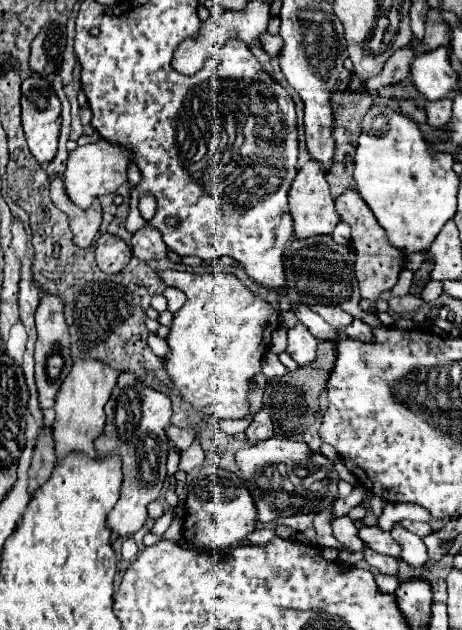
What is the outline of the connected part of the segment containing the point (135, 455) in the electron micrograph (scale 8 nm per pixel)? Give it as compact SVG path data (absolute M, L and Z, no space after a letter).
M124 370L106 402L106 428L96 438L98 456L120 454L124 482L120 488L120 500L108 514L108 526L120 536L132 536L146 520L146 504L156 500L166 480L166 458L168 458L168 436L166 428L172 418L172 402L164 392L146 386L136 374Z

